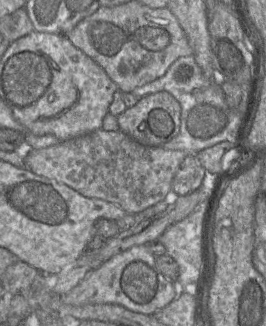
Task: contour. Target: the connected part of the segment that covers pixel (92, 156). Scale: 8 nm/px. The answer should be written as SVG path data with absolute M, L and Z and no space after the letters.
M105 131L60 141L43 149L25 150L25 167L37 175L66 184L81 195L114 203L137 215L172 196L173 177L188 154L181 150L141 145L125 133Z

